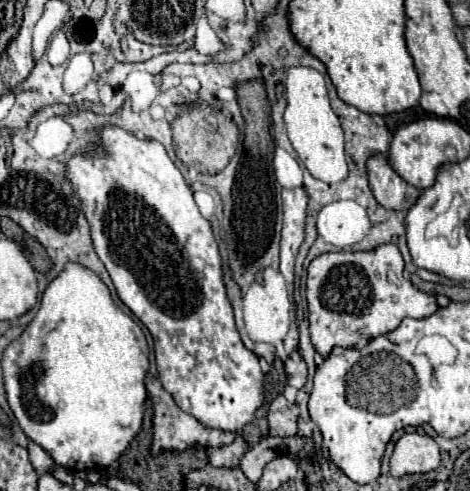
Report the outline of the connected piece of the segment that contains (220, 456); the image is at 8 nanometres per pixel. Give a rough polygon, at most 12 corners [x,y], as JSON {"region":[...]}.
{"region":[[241,432],[225,448],[209,448],[207,456],[213,466],[237,468],[249,442]]}

